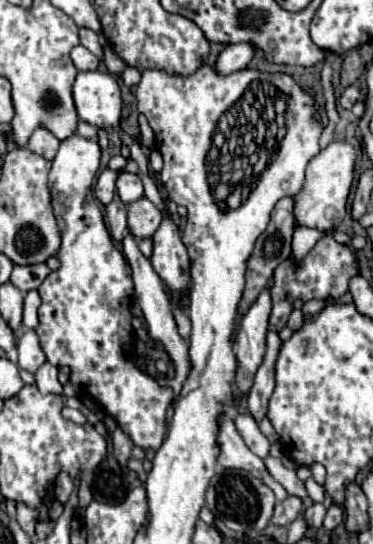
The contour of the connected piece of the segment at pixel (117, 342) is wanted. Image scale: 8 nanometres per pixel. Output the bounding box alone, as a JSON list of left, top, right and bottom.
[35,134,175,450]

